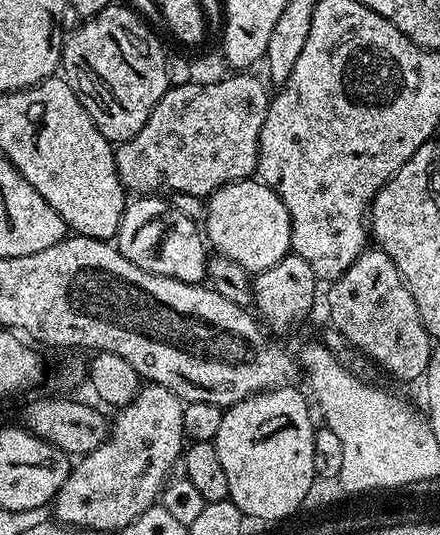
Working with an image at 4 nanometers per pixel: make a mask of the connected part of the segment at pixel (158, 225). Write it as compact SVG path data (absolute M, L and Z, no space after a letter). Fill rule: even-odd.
M143 197L135 201L130 200L126 204L124 215L121 216L120 227L117 229L115 243L117 248L120 250L121 254L123 254L124 257L128 259L129 262L135 263L141 270L146 270L148 271L148 273L153 273L157 276L174 278L179 282L187 282L188 285L202 284L207 277L209 257L207 252L205 253L205 249L207 250L207 247L206 244L204 243L204 240L202 239L202 236L199 233L197 235L194 229L197 229L196 222L193 222L188 217L186 217L183 212L178 210L178 208L176 208L174 204L171 204L168 200L167 202L165 202L155 197Z

